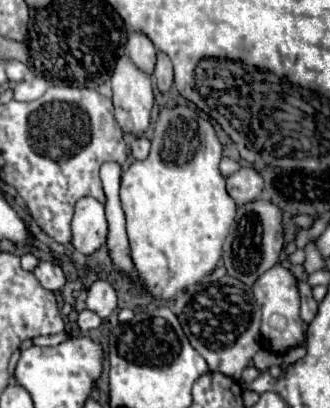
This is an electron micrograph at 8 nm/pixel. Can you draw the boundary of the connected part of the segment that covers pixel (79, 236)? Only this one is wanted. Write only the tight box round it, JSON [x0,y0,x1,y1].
[71,198,107,254]

